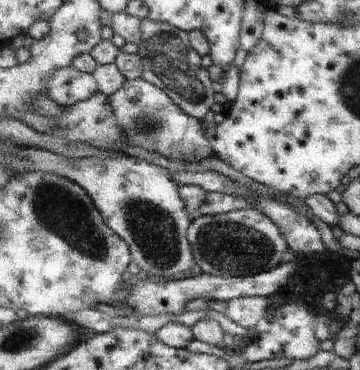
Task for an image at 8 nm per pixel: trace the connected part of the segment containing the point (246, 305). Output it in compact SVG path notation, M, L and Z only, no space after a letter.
M241 296L225 301L225 316L244 328L255 328L264 314L268 302L257 296Z

